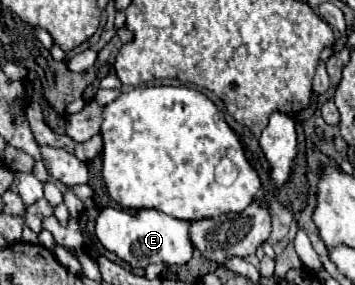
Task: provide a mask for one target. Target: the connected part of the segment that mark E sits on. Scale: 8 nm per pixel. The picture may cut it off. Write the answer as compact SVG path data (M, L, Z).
M105 208L97 218L95 234L109 252L115 252L131 268L147 268L153 262L163 262L167 266L181 266L187 264L193 256L191 222L165 216L163 212L157 210L131 212L123 208Z

